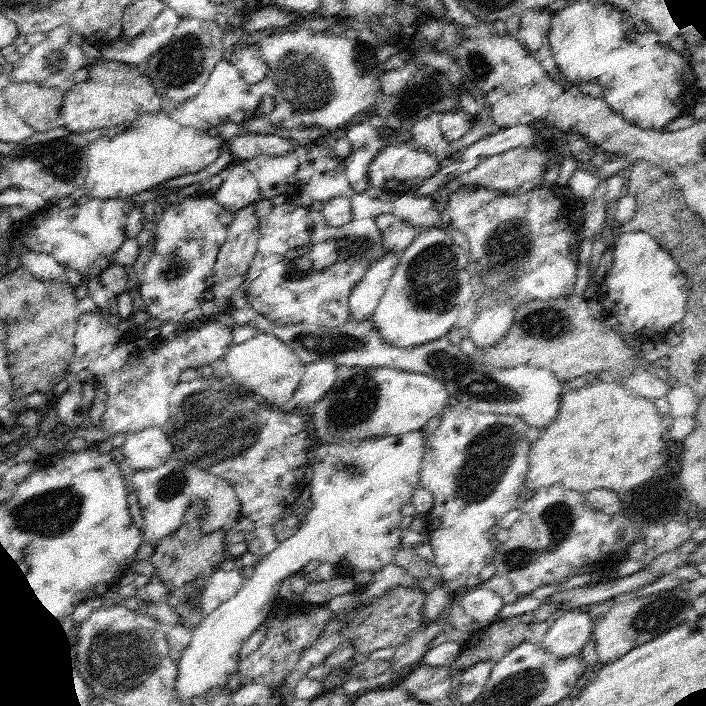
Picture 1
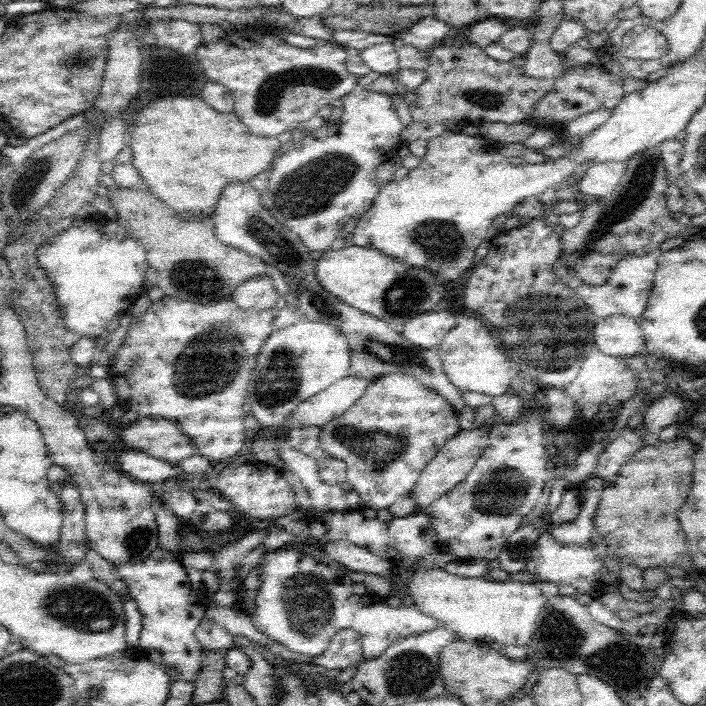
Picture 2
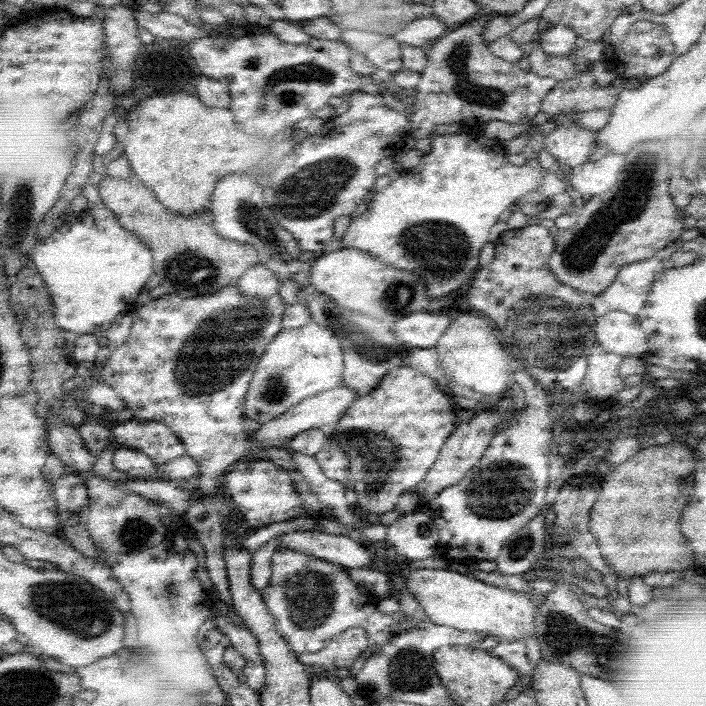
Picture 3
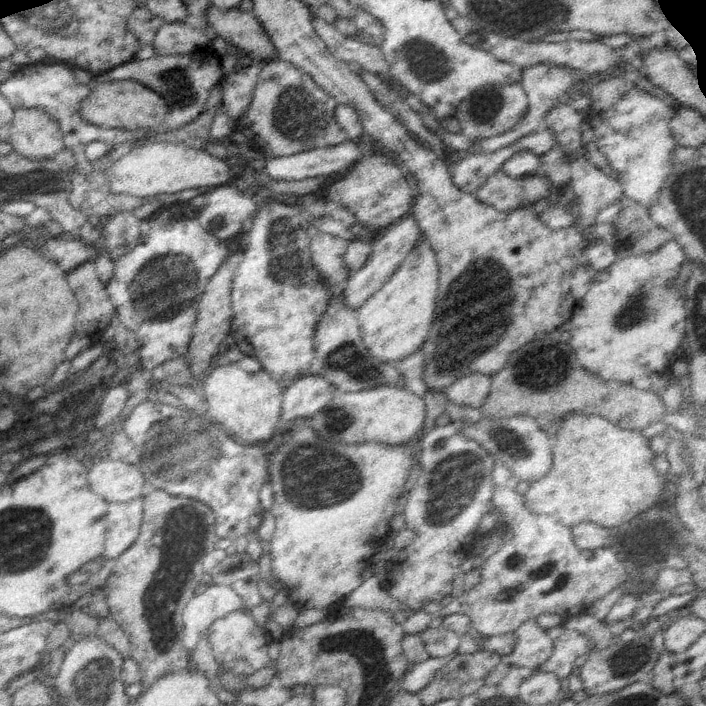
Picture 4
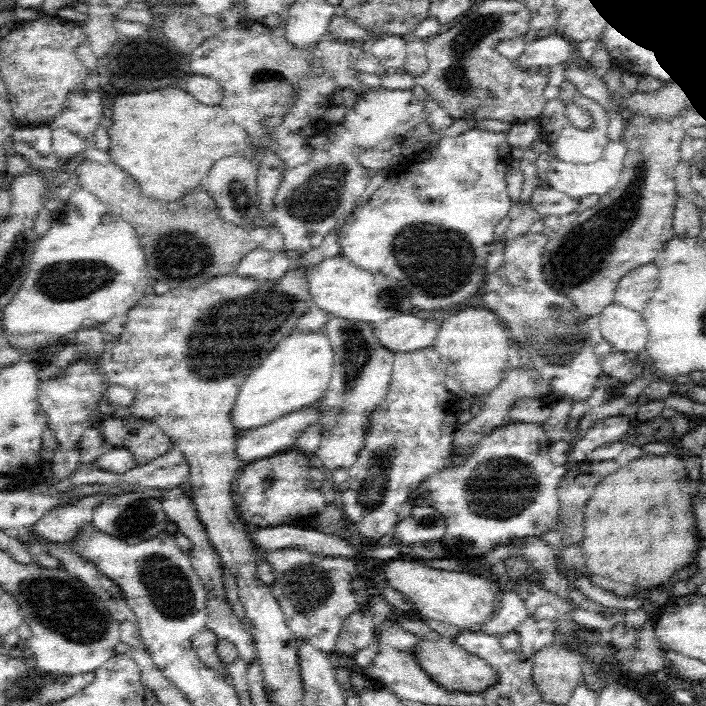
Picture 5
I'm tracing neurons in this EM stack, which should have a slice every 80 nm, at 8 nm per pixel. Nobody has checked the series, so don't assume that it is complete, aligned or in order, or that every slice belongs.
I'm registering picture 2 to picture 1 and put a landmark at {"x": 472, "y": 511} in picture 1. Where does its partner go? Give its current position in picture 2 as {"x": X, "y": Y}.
{"x": 347, "y": 146}

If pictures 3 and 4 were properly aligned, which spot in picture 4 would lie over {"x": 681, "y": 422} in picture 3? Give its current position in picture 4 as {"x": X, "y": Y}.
{"x": 25, "y": 421}

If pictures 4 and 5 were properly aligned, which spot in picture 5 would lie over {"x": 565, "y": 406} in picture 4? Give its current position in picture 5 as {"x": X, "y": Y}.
{"x": 180, "y": 220}

